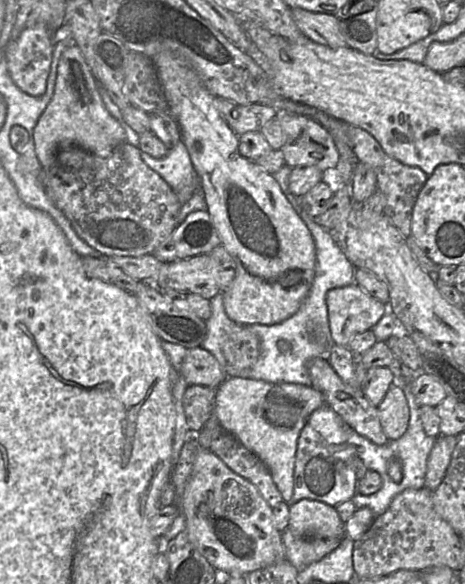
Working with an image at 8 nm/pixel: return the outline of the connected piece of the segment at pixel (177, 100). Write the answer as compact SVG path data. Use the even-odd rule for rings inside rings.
M160 52L152 62L157 71L171 116L177 122L181 140L189 153L206 202L206 211L220 237L221 245L236 264L231 285L222 292L227 316L242 325L273 325L293 316L308 295L315 276L316 248L310 230L281 191L272 174L238 151L239 136L229 127L215 106L215 96L203 85L199 75L182 57Z

